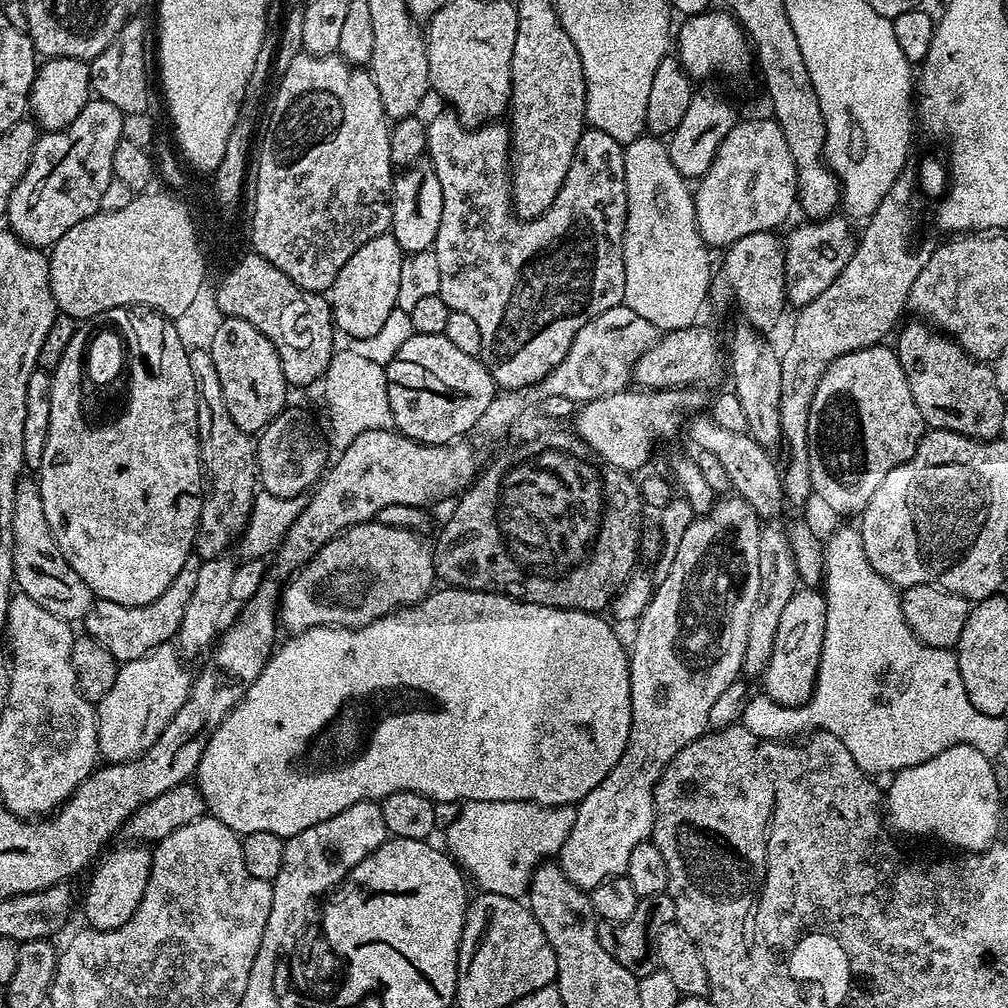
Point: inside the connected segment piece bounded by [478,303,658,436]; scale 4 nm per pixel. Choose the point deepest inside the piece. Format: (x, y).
(600, 360)

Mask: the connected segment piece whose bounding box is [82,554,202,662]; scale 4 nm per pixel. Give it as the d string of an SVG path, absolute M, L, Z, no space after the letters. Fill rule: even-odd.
M188 556L182 570L178 570L174 582L170 582L170 586L166 586L166 590L162 590L162 594L158 594L154 602L146 602L146 606L127 608L118 602L96 600L83 618L83 631L102 646L106 646L106 650L110 650L110 654L118 662L142 658L142 654L154 650L154 646L175 641L176 631L182 626L182 613L190 602L201 563L199 556Z

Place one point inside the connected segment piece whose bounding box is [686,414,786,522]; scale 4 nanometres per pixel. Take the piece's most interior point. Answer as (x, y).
(751, 473)

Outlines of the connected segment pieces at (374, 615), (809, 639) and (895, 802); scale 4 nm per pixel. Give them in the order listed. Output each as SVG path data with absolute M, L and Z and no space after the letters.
M369 522L366 524L355 524L352 528L348 528L345 532L341 532L330 542L326 542L318 554L312 557L299 572L295 573L287 581L286 587L283 589L278 605L278 620L281 625L284 624L289 629L289 633L295 634L297 632L305 632L308 628L317 628L323 624L330 624L338 628L361 628L367 624L372 624L373 621L387 614L387 612L394 612L397 608L406 608L409 604L416 604L424 599L429 592L433 591L434 585L437 583L438 577L436 574L436 562L434 559L433 549L426 541L420 537L413 529L410 528L395 528L389 524L381 524L379 522Z
M812 586L801 587L782 610L782 620L778 622L778 632L774 634L768 662L762 669L763 695L769 696L776 704L783 704L785 708L807 704L816 685L825 630L826 602L823 591Z
M959 744L942 750L942 754L934 754L934 758L918 766L903 768L891 777L892 785L886 788L889 823L912 836L937 836L953 844L956 850L983 851L997 839L996 831L1000 828L1000 784L992 764L993 761L974 750L974 746Z

